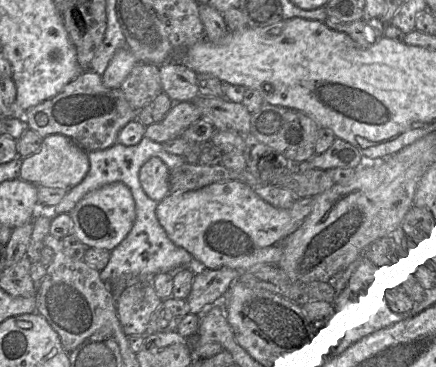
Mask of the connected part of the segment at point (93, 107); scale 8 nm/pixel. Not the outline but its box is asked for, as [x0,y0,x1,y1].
[23,70,138,152]

